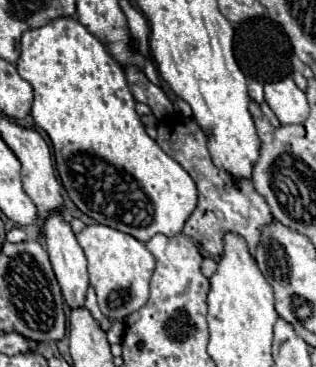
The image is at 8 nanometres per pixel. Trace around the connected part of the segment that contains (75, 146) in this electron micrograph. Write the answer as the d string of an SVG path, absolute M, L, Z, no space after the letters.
M55 19L45 27L25 31L17 71L33 87L31 117L47 131L53 143L59 177L71 201L85 215L143 243L157 233L175 237L183 231L185 221L197 207L195 183L189 173L145 133L121 65L95 35L75 19Z

